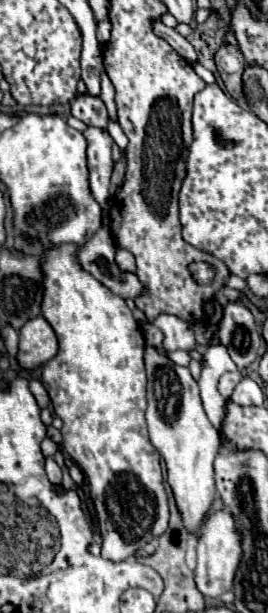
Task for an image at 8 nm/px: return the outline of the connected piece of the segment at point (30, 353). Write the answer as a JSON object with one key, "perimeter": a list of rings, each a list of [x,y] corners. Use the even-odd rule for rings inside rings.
{"perimeter":[[[36,316],[28,320],[20,328],[20,344],[18,344],[18,364],[26,370],[38,368],[54,358],[58,352],[58,342],[52,326],[42,318]]]}

